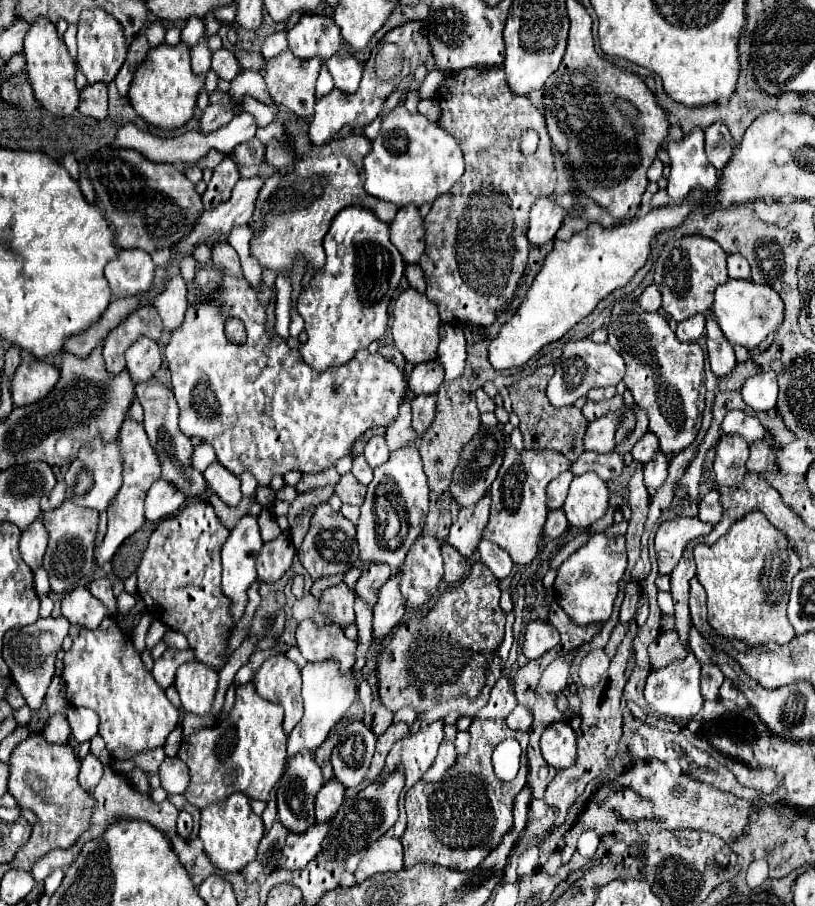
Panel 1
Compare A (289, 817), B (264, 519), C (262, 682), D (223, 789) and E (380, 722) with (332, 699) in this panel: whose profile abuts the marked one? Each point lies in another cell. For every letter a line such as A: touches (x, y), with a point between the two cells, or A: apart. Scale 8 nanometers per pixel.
A: touches (300, 752)
B: apart
C: touches (302, 699)
D: touches (286, 746)
E: apart

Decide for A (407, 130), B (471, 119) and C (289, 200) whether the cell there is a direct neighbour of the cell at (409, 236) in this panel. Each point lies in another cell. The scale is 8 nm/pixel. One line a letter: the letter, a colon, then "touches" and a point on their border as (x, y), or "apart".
A: touches (409, 204)
B: touches (425, 240)
C: touches (394, 216)

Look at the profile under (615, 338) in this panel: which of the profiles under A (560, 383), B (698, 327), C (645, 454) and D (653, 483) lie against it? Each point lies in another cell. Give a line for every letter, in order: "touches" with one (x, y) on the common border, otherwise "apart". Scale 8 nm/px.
A: touches (621, 356)
B: touches (682, 341)
C: touches (656, 437)
D: touches (663, 452)

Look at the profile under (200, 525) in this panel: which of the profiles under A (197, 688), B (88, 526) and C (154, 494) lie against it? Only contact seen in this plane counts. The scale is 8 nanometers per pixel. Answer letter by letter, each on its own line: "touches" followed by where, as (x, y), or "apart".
A: touches (207, 664)
B: apart
C: touches (173, 514)

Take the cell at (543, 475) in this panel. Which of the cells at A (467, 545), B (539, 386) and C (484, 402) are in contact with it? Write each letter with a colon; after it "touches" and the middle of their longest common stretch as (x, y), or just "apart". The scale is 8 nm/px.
A: touches (489, 515)
B: touches (553, 450)
C: apart

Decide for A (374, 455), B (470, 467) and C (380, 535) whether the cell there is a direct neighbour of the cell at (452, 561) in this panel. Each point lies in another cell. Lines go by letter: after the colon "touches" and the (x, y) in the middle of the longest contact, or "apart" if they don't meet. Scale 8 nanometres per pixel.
A: apart
B: apart
C: apart

